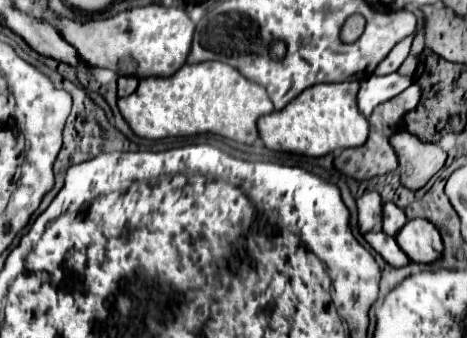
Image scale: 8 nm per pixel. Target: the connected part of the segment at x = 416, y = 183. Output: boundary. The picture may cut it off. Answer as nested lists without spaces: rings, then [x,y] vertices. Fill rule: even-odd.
[[[398,130],[390,144],[398,156],[400,182],[408,190],[420,190],[444,166],[446,152],[438,144],[420,142],[414,134]]]

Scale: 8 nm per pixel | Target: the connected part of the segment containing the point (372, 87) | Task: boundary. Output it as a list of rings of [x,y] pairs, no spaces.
[[[396,72],[386,74],[386,76],[376,76],[376,74],[368,76],[366,80],[362,80],[362,86],[358,92],[360,114],[364,114],[368,118],[372,114],[372,110],[376,106],[380,106],[380,102],[392,100],[396,94],[400,94],[410,84],[412,84],[412,78],[396,74]]]

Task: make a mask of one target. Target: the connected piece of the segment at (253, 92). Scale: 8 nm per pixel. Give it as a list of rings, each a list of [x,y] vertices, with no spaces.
[[[200,62],[184,64],[168,78],[140,80],[134,94],[118,98],[118,110],[140,138],[160,140],[168,136],[218,134],[240,144],[254,144],[258,138],[258,116],[274,112],[274,106],[266,90],[246,80],[236,68],[224,62]]]

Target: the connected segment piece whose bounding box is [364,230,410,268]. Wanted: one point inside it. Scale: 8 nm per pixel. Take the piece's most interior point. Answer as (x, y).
(385, 245)

